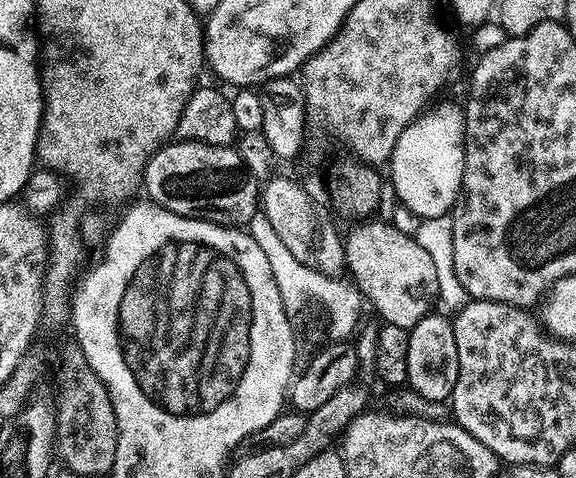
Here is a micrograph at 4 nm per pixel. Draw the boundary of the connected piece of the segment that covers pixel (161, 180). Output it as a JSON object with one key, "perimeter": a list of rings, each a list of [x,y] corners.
{"perimeter":[[[195,140],[167,142],[146,163],[146,192],[159,209],[174,212],[179,218],[207,220],[212,226],[246,226],[260,212],[260,184],[244,166],[237,147],[212,146]]]}

